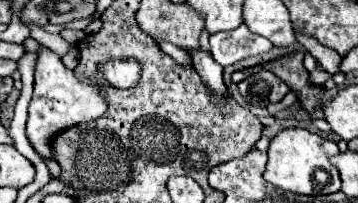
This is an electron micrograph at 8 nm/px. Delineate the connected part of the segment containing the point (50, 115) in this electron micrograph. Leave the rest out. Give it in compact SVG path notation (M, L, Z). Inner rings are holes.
M41 47L35 67L35 91L29 105L29 119L25 127L27 139L33 145L33 149L45 159L55 159L49 143L59 131L71 129L87 121L95 121L105 113L107 113L107 101L97 83L93 79L79 79L71 69L63 65L57 53L53 53L47 47Z

